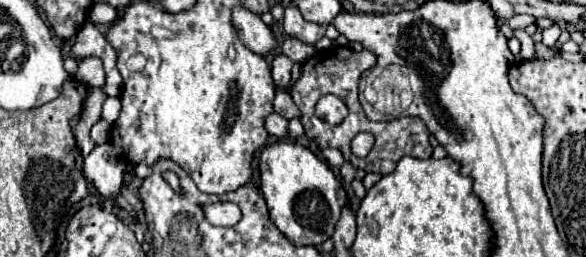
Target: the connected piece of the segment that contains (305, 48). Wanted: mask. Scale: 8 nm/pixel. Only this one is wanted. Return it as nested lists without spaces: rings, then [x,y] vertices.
[[[286,39],[282,45],[282,53],[288,55],[296,63],[304,63],[314,53],[314,47],[308,43],[302,43],[298,39]]]

